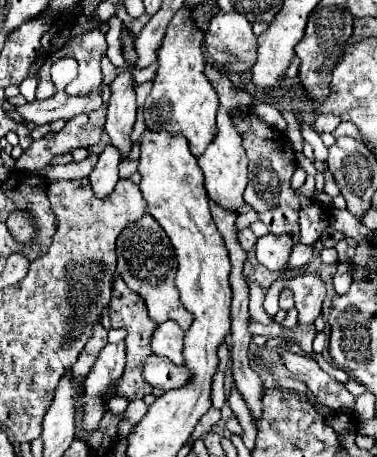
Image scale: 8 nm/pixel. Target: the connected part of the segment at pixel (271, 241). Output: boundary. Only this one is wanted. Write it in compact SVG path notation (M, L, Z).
M267 234L267 236L257 240L255 254L257 254L259 264L263 264L271 272L279 272L285 266L285 262L289 260L291 248L293 248L291 236L287 236L287 234L281 234L281 236Z

